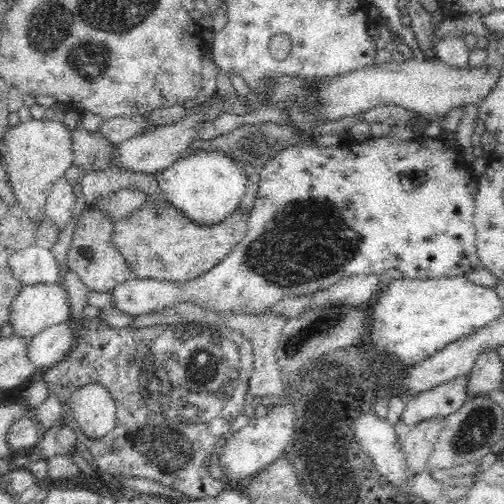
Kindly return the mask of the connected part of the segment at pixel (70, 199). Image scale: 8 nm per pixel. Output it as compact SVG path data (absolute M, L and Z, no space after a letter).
M61 176L47 194L45 217L54 221L54 225L60 230L71 221L74 200L77 199L73 190L74 187L68 183L66 177Z

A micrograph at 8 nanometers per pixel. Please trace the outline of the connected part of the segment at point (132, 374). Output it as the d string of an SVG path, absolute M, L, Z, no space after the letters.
M98 318L84 320L73 327L76 338L74 347L64 360L49 367L43 380L47 384L47 392L55 394L61 402L61 416L66 418L68 427L74 427L69 400L77 388L98 383L112 394L117 408L117 424L112 432L116 441L102 438L102 442L88 444L88 440L82 440L82 444L92 453L94 466L99 467L100 475L107 478L114 475L146 478L194 500L214 498L223 492L227 482L224 479L214 480L204 462L214 453L216 442L231 431L233 421L244 406L249 380L254 373L255 356L250 339L242 331L200 323L113 328Z

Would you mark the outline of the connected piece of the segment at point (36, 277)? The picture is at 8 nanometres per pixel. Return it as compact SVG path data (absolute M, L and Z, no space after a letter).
M36 244L14 252L9 258L9 267L23 285L54 284L63 274L50 248Z

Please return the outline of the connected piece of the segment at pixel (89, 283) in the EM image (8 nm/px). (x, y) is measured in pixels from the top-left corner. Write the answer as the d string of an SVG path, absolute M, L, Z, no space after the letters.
M88 207L76 224L67 252L67 269L77 274L90 291L112 292L119 284L134 278L123 254L113 244L114 223L102 210Z

